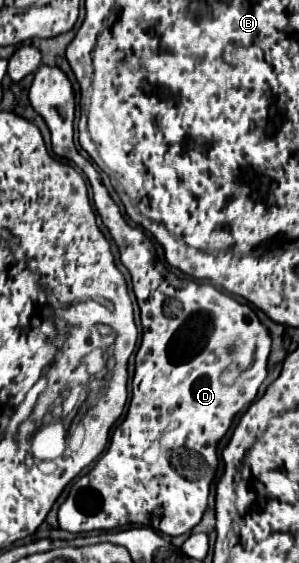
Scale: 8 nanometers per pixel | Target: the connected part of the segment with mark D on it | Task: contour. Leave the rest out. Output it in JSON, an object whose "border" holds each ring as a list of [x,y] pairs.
{"border":[[[41,65],[37,69],[29,91],[29,101],[51,131],[53,153],[69,159],[87,175],[93,187],[97,213],[119,247],[121,263],[131,273],[133,293],[137,297],[137,305],[141,307],[143,325],[143,341],[135,355],[135,375],[131,381],[131,403],[127,415],[115,429],[107,453],[103,453],[95,467],[69,489],[67,499],[59,507],[59,527],[69,533],[89,533],[109,531],[125,525],[145,525],[171,537],[189,533],[201,521],[207,509],[209,485],[217,471],[217,443],[227,433],[233,417],[245,405],[251,405],[257,389],[267,377],[267,357],[271,351],[269,331],[259,323],[249,305],[237,303],[233,297],[217,291],[209,283],[197,283],[171,275],[155,259],[155,249],[149,237],[141,229],[127,225],[119,207],[101,183],[97,169],[75,149],[75,95],[71,81],[59,67]]]}

